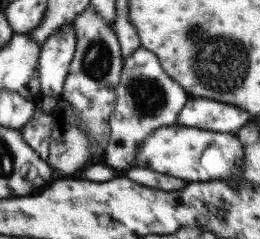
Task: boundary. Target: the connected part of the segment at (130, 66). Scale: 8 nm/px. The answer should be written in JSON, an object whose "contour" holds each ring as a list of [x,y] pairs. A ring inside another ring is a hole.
{"contour":[[[144,47],[138,48],[123,60],[122,74],[116,90],[117,101],[108,120],[111,128],[110,141],[106,145],[102,162],[116,170],[126,170],[134,162],[134,156],[138,156],[138,147],[152,131],[178,122],[178,113],[184,108],[190,95],[166,74],[159,59]]]}

